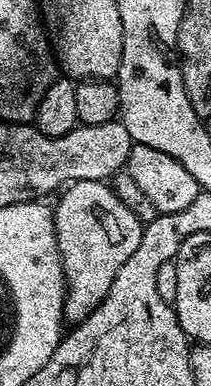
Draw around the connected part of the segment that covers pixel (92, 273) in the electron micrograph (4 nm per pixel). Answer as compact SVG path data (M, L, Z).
M72 181L58 197L59 202L53 205L53 216L57 247L63 260L63 277L67 281L63 316L68 322L78 323L109 295L117 271L121 271L125 259L137 251L144 225L121 199L117 199L107 181Z

